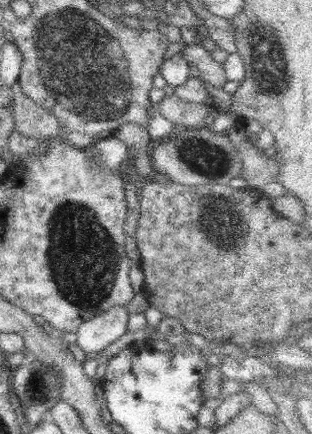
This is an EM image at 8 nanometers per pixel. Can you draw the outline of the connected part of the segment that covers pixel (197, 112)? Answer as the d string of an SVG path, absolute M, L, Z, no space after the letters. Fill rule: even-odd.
M169 92L156 106L159 114L179 127L202 128L215 110L210 103L190 103Z

